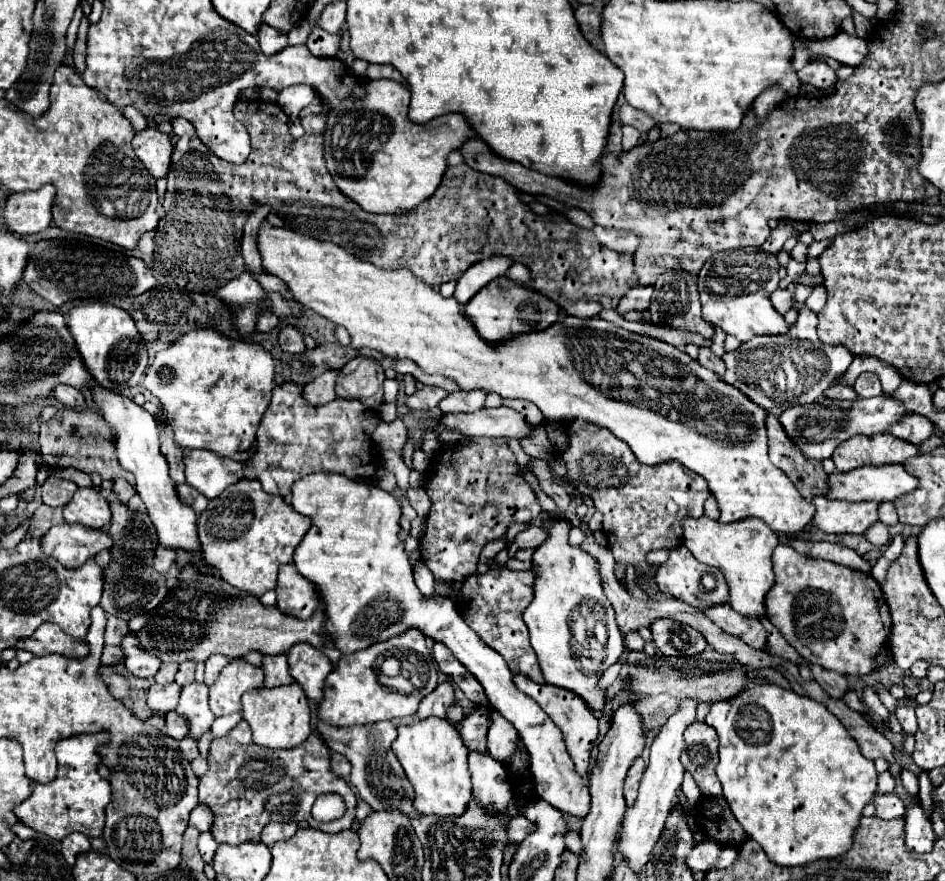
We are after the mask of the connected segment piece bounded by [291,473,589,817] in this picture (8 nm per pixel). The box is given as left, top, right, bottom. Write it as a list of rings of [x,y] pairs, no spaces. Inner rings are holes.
[[[339,473],[307,475],[293,483],[291,495],[293,495],[291,507],[301,515],[311,517],[311,529],[305,533],[303,541],[297,545],[293,563],[303,577],[307,577],[309,581],[317,585],[317,591],[321,593],[321,599],[325,603],[323,607],[327,615],[325,633],[333,635],[337,649],[341,653],[353,653],[373,643],[391,639],[409,627],[417,627],[423,631],[423,635],[429,635],[435,641],[445,643],[453,651],[453,655],[477,677],[477,681],[481,681],[491,705],[519,731],[521,741],[529,753],[529,761],[531,761],[529,769],[533,775],[535,793],[547,803],[551,803],[553,807],[557,807],[559,811],[567,811],[575,817],[585,817],[589,813],[589,787],[581,781],[581,777],[575,771],[575,765],[567,753],[561,729],[557,729],[553,719],[531,697],[527,697],[525,693],[517,689],[517,685],[513,683],[513,673],[509,673],[509,665],[505,665],[505,659],[497,651],[489,649],[489,645],[485,645],[477,637],[477,633],[473,633],[473,629],[465,625],[463,617],[457,613],[455,603],[449,597],[423,599],[421,591],[417,589],[413,581],[413,569],[409,565],[407,553],[399,539],[399,531],[401,531],[399,519],[403,515],[399,499],[385,493],[377,485],[353,481]]]

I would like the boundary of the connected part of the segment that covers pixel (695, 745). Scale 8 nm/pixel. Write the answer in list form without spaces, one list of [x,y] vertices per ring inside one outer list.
[[[695,721],[685,729],[685,753],[681,755],[681,763],[697,781],[703,797],[721,797],[721,783],[715,775],[719,761],[717,745],[719,739],[713,727]]]

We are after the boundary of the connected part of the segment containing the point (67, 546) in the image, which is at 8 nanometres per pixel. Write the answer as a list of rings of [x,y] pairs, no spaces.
[[[57,525],[41,537],[41,551],[55,557],[65,567],[81,567],[89,557],[113,545],[111,537],[103,531],[87,529],[81,525]]]

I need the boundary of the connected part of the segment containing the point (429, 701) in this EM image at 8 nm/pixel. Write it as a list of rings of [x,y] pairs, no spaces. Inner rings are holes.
[[[449,681],[437,685],[427,697],[423,697],[423,701],[419,703],[419,709],[415,715],[409,715],[405,719],[395,719],[395,725],[413,725],[429,715],[435,717],[445,717],[445,709],[455,701],[455,689]]]

